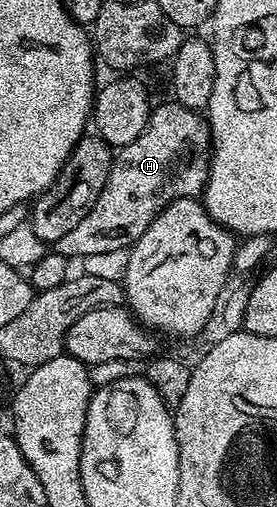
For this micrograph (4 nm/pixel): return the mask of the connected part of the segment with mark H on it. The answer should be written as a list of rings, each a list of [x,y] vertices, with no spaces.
[[[168,100],[164,106],[156,105],[151,111],[151,120],[133,140],[133,144],[122,147],[114,155],[109,180],[105,180],[105,188],[101,188],[101,196],[97,196],[97,204],[73,228],[73,232],[61,236],[57,244],[60,251],[65,252],[71,260],[82,260],[89,256],[97,256],[97,252],[117,252],[134,246],[135,241],[142,236],[145,228],[153,224],[153,220],[163,207],[168,206],[178,198],[198,199],[203,187],[207,184],[207,172],[211,165],[211,128],[206,117],[198,110],[190,110],[174,100]]]

